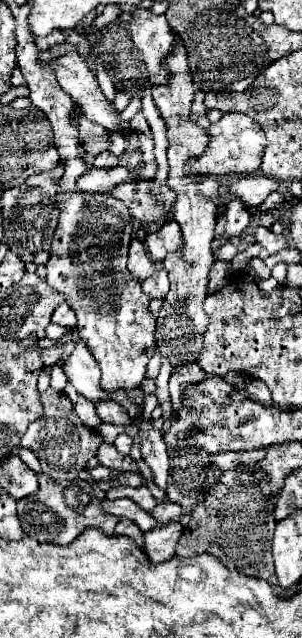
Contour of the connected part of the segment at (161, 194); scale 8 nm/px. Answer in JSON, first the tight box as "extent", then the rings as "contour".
{"extent":[112,179,176,225],"contour":[[[154,179],[124,181],[112,189],[112,195],[120,199],[142,225],[168,217],[176,203],[176,193],[172,193],[168,185],[160,185]]]}

